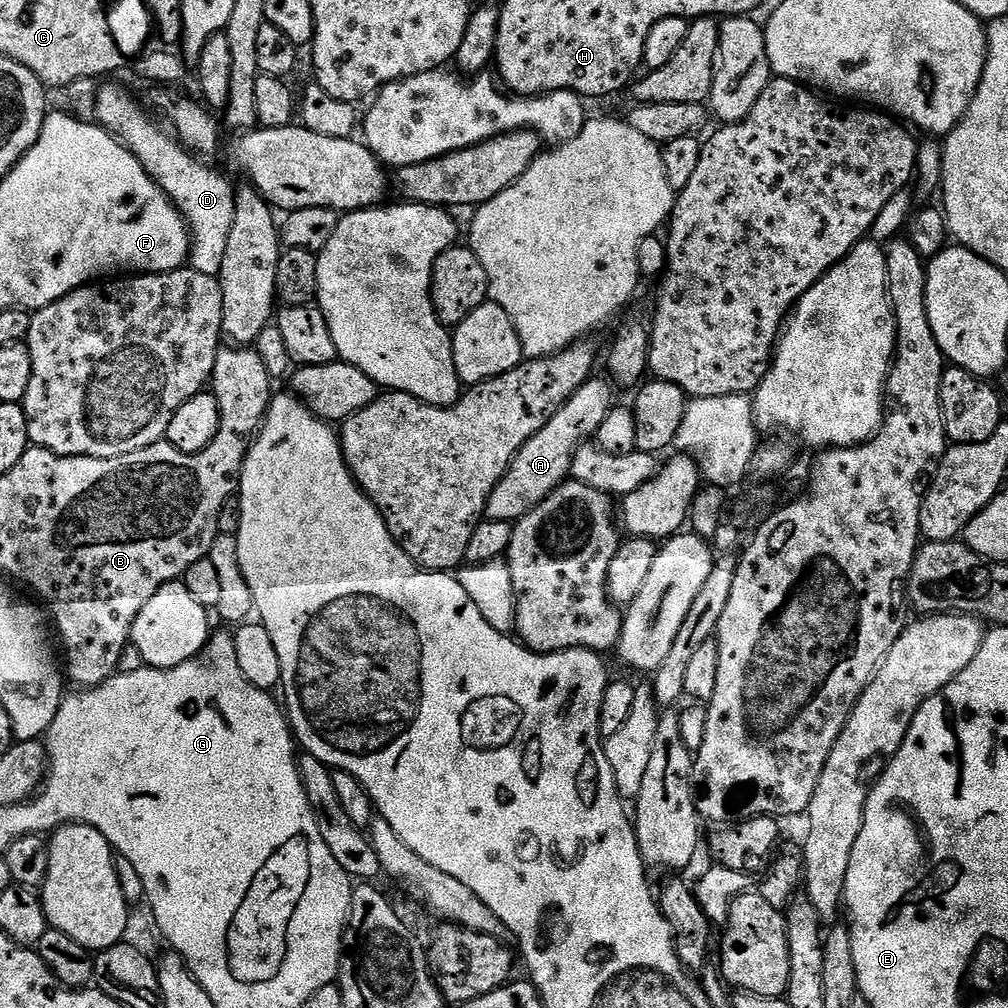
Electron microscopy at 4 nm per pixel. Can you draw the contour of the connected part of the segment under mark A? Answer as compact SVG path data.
M607 379L604 380L587 380L560 407L558 414L554 414L552 421L542 426L542 430L531 436L526 446L522 446L522 450L518 450L502 482L498 482L498 486L490 494L487 519L509 522L521 520L523 516L529 516L543 500L550 498L550 494L558 485L569 479L574 454L580 449L581 444L595 437L602 422L606 422L606 418L617 403L617 389Z

